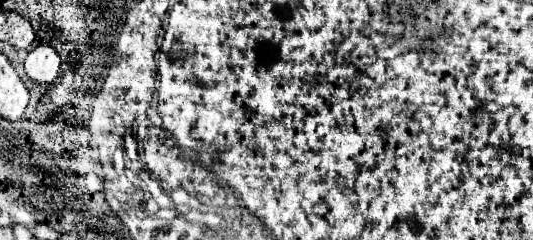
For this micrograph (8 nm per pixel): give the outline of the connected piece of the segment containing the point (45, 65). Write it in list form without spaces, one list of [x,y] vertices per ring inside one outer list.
[[[47,43],[37,45],[25,57],[25,71],[37,83],[53,83],[59,71],[57,51]]]

